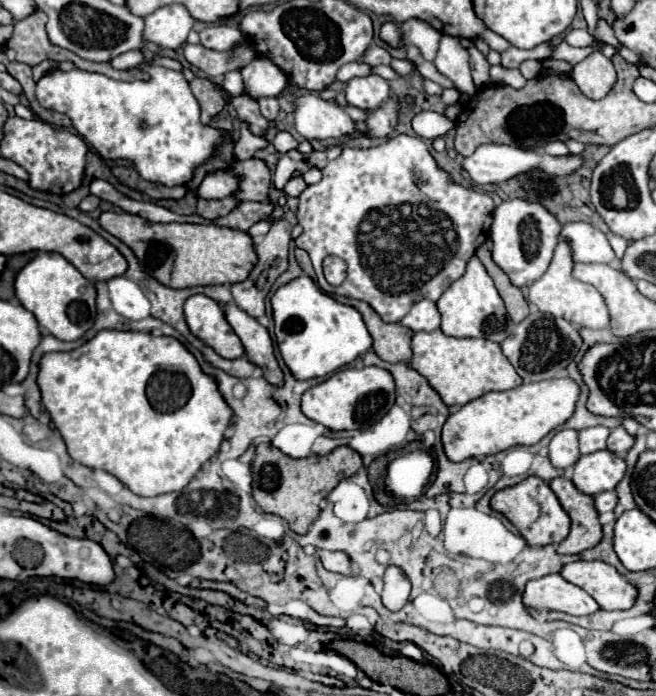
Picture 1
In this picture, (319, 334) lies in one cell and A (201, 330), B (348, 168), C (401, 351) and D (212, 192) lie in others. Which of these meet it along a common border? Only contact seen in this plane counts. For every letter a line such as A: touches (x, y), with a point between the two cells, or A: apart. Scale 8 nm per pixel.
A: apart
B: touches (324, 290)
C: touches (360, 314)
D: apart

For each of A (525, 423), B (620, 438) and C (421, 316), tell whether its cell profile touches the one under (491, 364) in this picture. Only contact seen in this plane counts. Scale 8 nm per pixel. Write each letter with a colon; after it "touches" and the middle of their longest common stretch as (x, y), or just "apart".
A: touches (484, 394)
B: apart
C: touches (427, 331)

